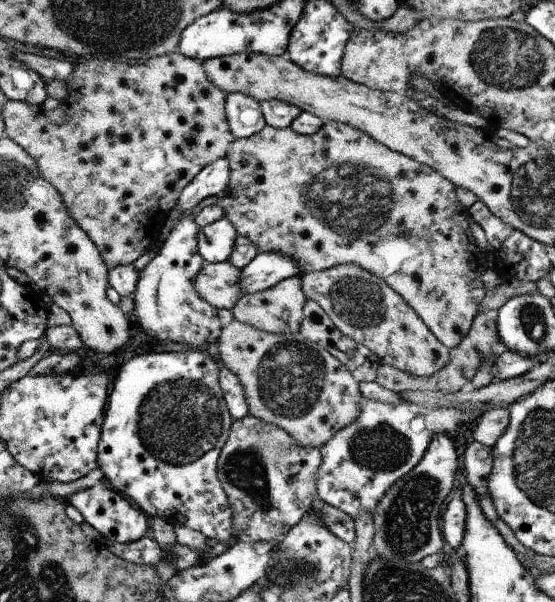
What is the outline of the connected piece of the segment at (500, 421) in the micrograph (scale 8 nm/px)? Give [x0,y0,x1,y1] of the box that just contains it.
[472,408,509,448]

